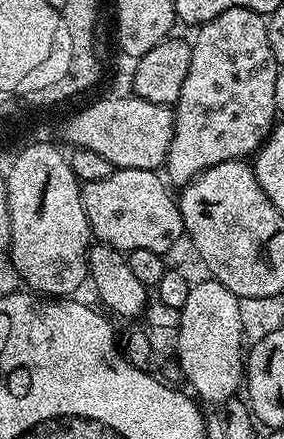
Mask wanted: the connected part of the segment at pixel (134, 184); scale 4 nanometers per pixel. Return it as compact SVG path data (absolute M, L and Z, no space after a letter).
M115 169L109 179L86 182L82 190L85 215L96 242L124 251L140 249L167 255L184 236L179 202L154 169Z

